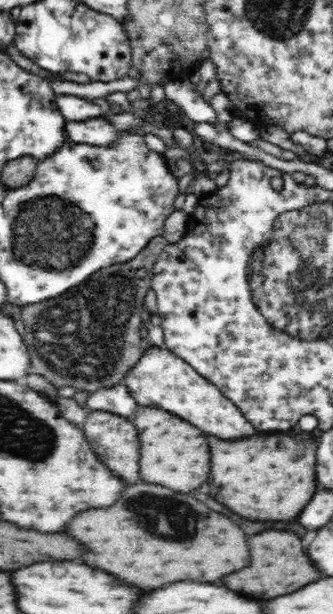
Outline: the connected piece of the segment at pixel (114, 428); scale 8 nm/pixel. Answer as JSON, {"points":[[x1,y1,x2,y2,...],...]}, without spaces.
{"points":[[92,411,80,427,91,449,100,456,100,460,102,460,114,474,118,474,118,476,124,478,126,482,142,482,140,472,138,472,140,440,136,438,136,426,134,426,130,420,120,418,120,416,106,411]]}

